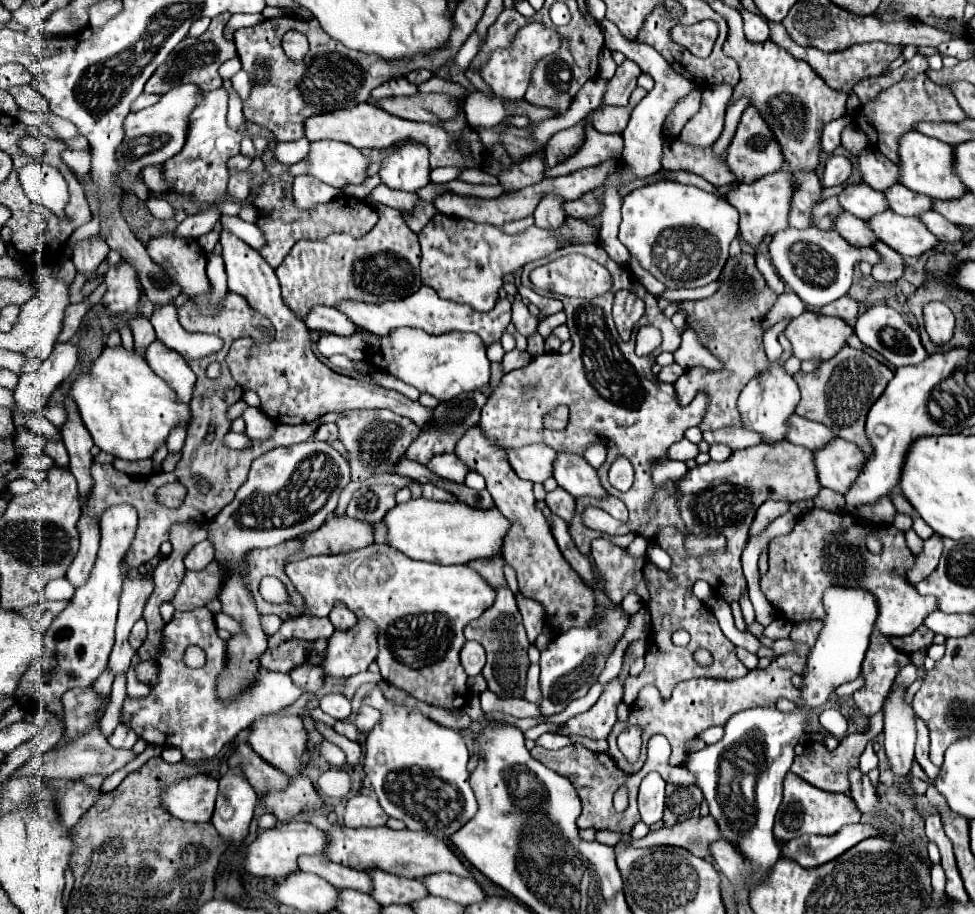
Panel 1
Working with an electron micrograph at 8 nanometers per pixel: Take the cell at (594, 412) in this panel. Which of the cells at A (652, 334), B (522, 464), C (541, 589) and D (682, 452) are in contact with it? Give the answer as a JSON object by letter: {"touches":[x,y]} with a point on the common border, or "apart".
{"A":{"touches":[644,354]},"B":{"touches":[531,443]},"C":{"touches":[488,440]},"D":{"touches":[672,444]}}

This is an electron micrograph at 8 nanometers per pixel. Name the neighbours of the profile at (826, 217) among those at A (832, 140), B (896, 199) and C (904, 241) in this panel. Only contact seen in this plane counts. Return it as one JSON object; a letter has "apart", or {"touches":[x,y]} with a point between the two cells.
{"A":"apart","B":"apart","C":"apart"}

